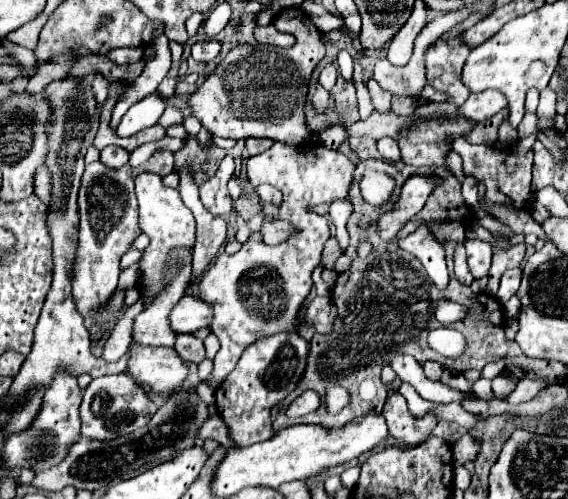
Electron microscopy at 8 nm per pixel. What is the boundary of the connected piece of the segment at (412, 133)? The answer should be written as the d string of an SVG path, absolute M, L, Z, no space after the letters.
M422 103L418 105L418 109L414 111L414 117L398 117L394 113L378 113L374 111L366 121L358 121L354 125L334 125L324 129L320 133L320 141L326 147L338 147L342 141L347 140L350 136L355 137L372 137L372 139L382 139L382 137L392 137L396 139L400 153L402 153L402 161L414 167L422 167L422 165L444 165L444 155L446 151L450 151L450 143L452 139L456 139L458 135L468 133L474 123L464 121L462 117L458 117L458 107L452 103Z

